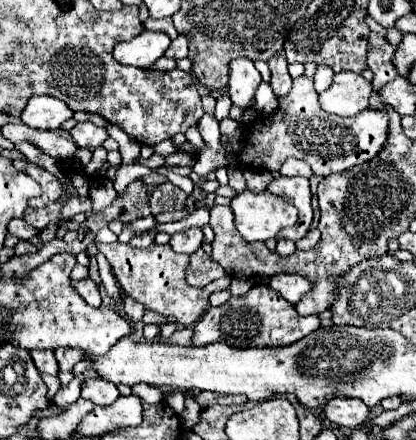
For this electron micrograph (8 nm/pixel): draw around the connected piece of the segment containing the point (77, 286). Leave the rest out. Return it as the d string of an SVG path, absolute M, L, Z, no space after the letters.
M90 275L86 279L80 279L80 281L72 281L70 283L74 287L74 291L92 307L100 307L102 303L102 297L100 297L100 287L90 279Z

